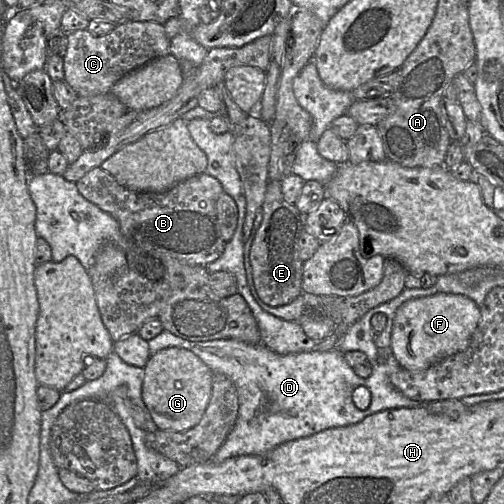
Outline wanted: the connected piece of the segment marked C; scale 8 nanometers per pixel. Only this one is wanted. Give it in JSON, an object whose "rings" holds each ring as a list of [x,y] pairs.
{"rings":[[[127,21],[116,24],[106,35],[94,35],[88,29],[76,30],[67,34],[68,44],[64,57],[64,80],[77,92],[78,96],[88,97],[111,92],[112,87],[128,73],[148,62],[170,54],[170,39],[166,36],[164,24],[152,21]]]}

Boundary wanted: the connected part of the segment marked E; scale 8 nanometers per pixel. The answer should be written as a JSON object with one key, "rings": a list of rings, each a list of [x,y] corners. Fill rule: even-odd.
{"rings":[[[269,180],[262,206],[263,218],[250,251],[255,289],[265,304],[287,305],[303,293],[303,264],[299,237],[303,230],[302,213],[289,203],[283,193],[281,180]]]}

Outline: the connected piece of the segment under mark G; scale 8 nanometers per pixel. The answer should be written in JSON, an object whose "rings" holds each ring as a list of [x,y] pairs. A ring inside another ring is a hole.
{"rings":[[[170,347],[151,355],[145,366],[143,400],[161,430],[184,432],[196,426],[209,404],[214,372],[190,350]]]}

